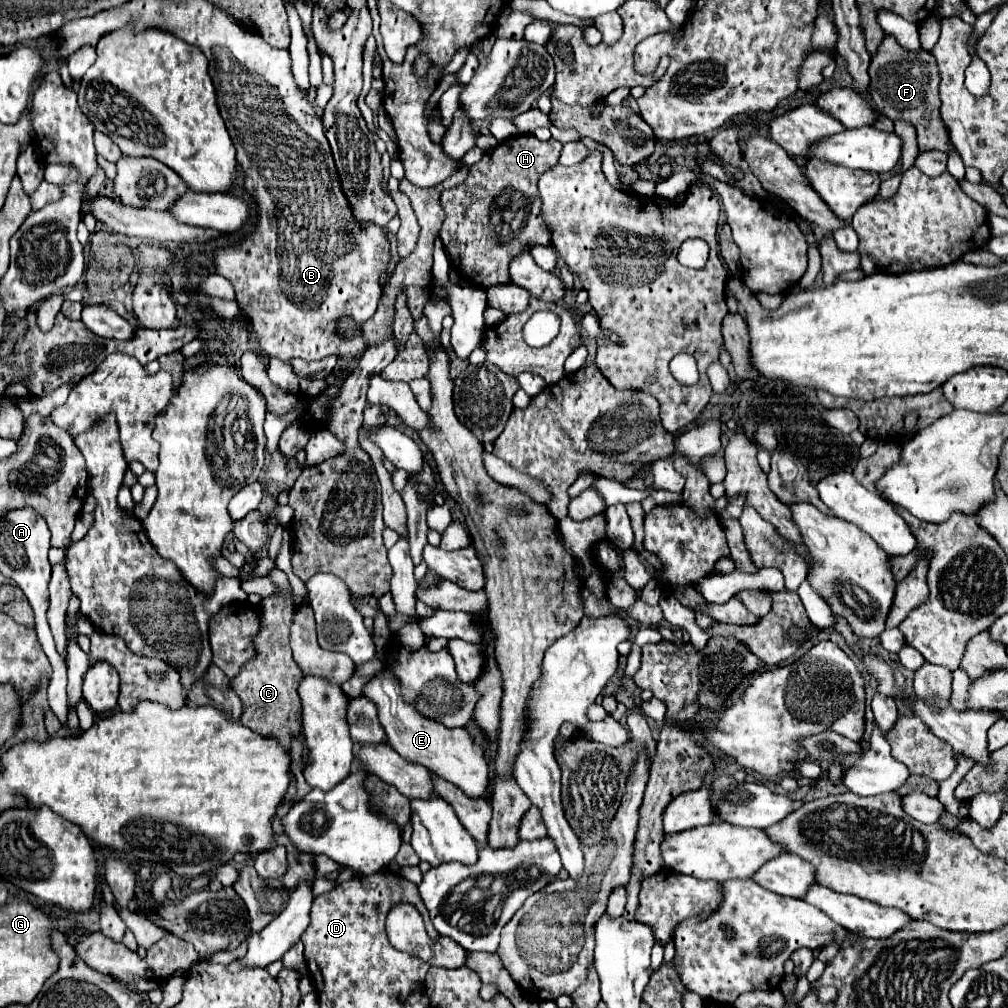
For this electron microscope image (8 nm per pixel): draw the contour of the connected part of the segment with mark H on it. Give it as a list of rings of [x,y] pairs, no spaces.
[[[531,133],[511,137],[495,149],[485,151],[483,159],[471,166],[471,175],[463,185],[445,189],[441,193],[441,207],[445,209],[441,239],[451,263],[457,271],[465,275],[465,279],[469,279],[469,283],[483,289],[495,283],[507,283],[509,263],[515,255],[519,255],[519,251],[527,251],[531,243],[549,245],[549,231],[545,229],[545,223],[541,219],[541,199],[537,191],[537,181],[549,167],[557,165],[561,147],[563,145],[555,139],[539,141]]]

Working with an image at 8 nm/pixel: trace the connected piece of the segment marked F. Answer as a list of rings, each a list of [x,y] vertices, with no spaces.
[[[885,35],[879,49],[871,57],[869,65],[869,77],[871,77],[871,99],[875,105],[875,111],[879,115],[889,117],[891,121],[907,121],[917,129],[917,141],[919,151],[927,149],[939,149],[939,151],[953,151],[953,143],[949,137],[949,129],[939,113],[941,109],[941,97],[939,97],[939,67],[935,61],[935,55],[925,49],[907,51],[905,47],[899,47],[897,39],[893,35]]]

